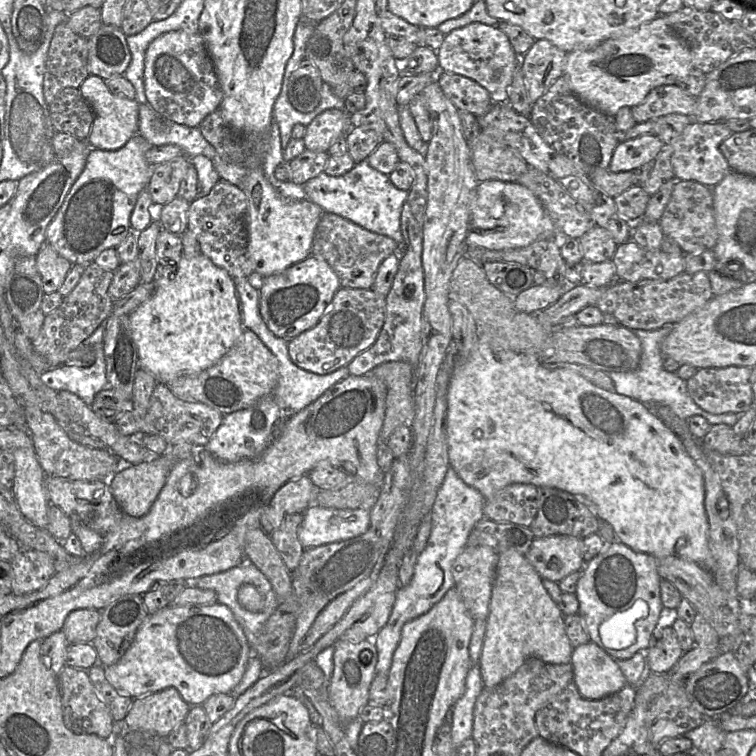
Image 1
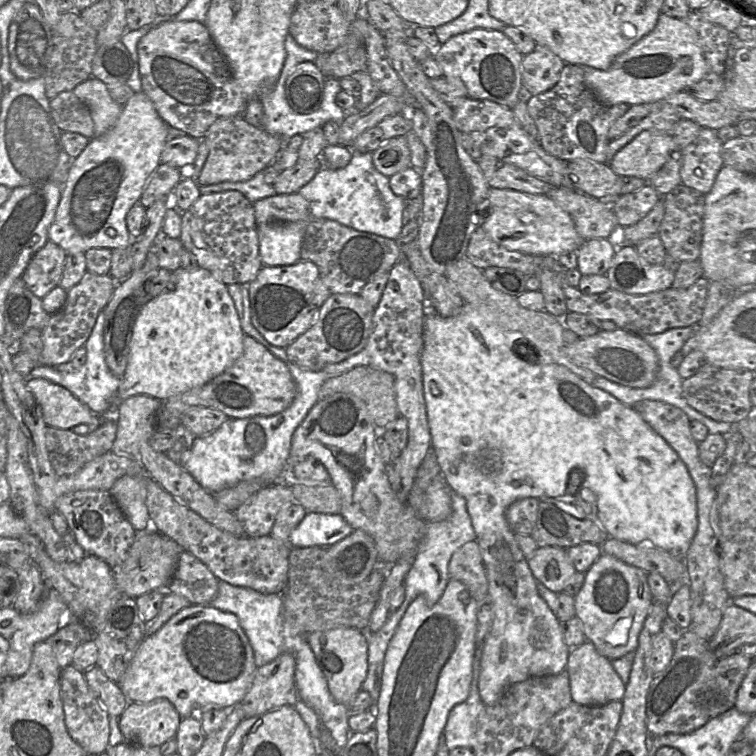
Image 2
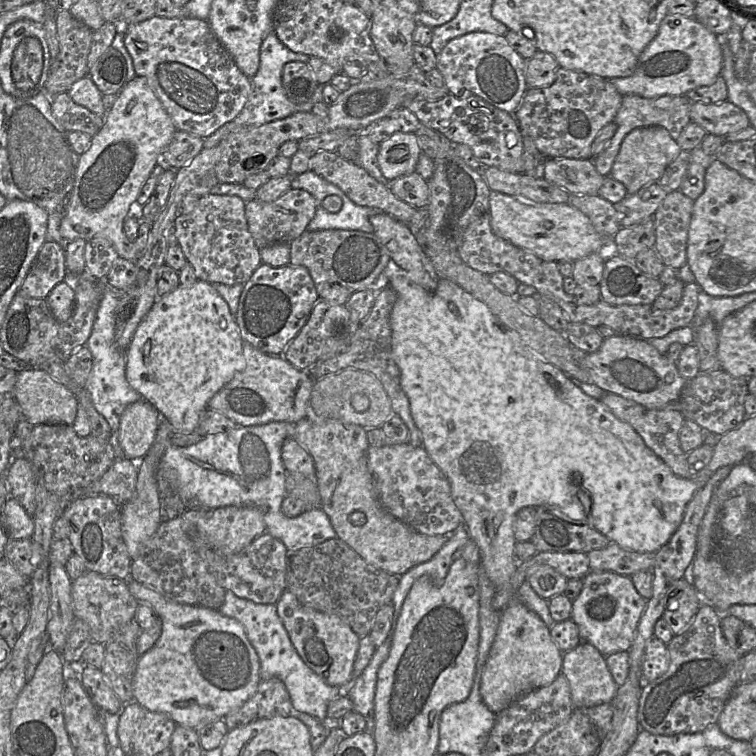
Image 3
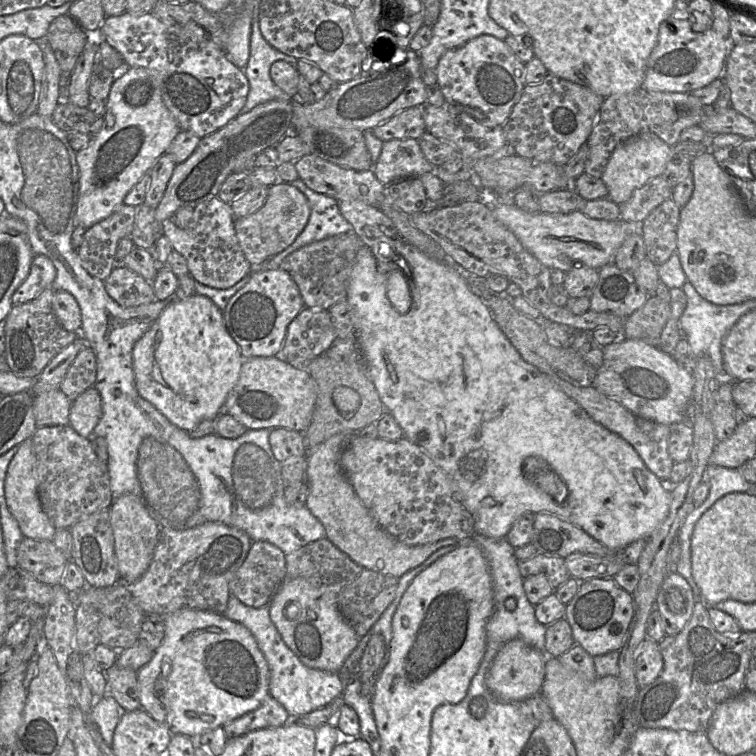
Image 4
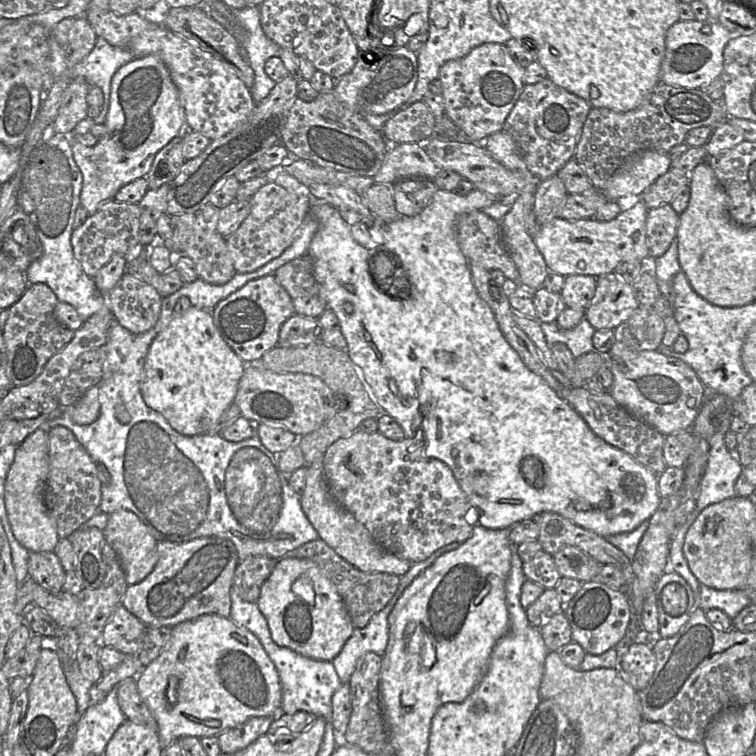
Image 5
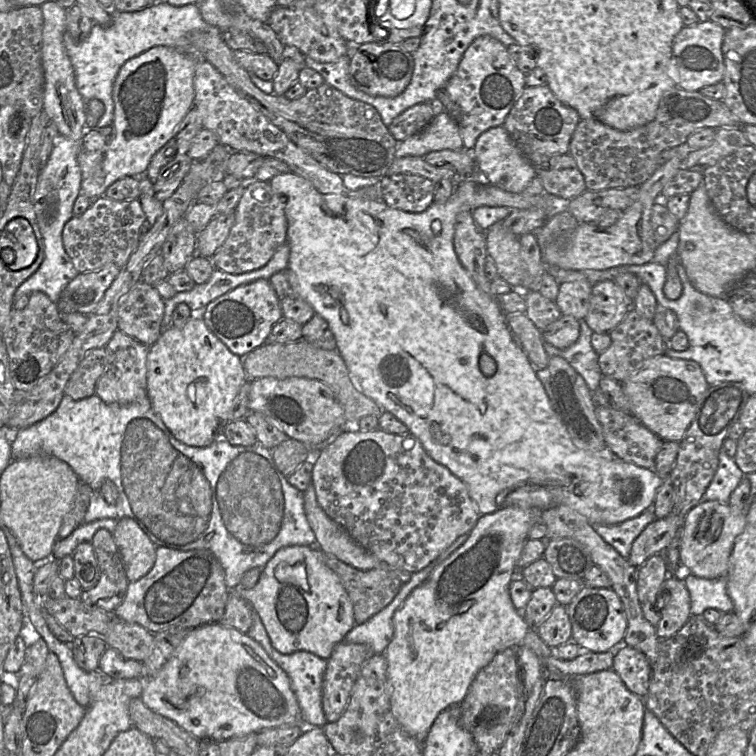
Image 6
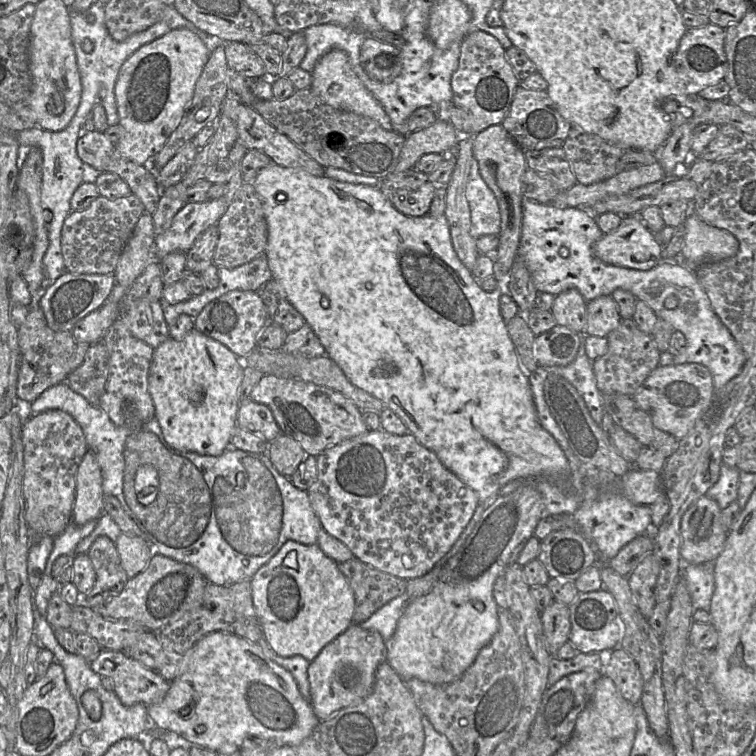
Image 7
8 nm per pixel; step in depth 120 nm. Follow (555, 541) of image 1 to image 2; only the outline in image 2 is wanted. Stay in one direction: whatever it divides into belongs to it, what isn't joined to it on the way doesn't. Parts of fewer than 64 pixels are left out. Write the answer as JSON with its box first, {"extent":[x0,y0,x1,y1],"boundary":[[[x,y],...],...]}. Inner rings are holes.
{"extent":[528,547,577,594],"boundary":[[[538,547],[528,563],[535,579],[557,594],[577,572],[566,549],[560,547]]]}

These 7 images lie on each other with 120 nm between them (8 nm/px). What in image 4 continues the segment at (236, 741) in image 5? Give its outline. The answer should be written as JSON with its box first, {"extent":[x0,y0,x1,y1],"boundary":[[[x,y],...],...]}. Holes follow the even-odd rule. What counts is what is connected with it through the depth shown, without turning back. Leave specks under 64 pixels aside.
{"extent":[223,695,292,739],"boundary":[[[269,695],[257,709],[223,727],[226,739],[231,739],[257,729],[283,726],[290,721],[292,718],[284,706]]]}

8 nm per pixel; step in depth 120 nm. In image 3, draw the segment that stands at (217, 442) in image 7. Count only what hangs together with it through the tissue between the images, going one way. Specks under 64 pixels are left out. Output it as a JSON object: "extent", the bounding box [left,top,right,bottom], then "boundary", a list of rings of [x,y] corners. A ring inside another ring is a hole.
{"extent":[126,279,246,432],"boundary":[[[198,279],[191,286],[179,285],[175,290],[158,298],[143,318],[126,350],[126,379],[135,391],[141,394],[146,401],[151,403],[161,413],[161,417],[165,417],[172,424],[174,430],[194,432],[198,428],[202,413],[208,408],[210,399],[225,387],[237,373],[245,368],[246,361],[243,354],[243,345],[244,341],[241,337],[239,326],[226,300],[211,283]]]}

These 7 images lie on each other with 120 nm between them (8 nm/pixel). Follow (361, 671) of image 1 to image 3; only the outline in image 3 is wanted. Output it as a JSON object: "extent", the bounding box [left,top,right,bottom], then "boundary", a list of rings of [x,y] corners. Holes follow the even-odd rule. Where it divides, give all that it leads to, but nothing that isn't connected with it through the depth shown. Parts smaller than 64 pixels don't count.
{"extent":[275,590,360,687],"boundary":[[[289,590],[281,595],[275,605],[293,646],[305,664],[326,683],[337,687],[347,685],[353,677],[360,642],[360,637],[350,625],[334,614],[303,605]]]}

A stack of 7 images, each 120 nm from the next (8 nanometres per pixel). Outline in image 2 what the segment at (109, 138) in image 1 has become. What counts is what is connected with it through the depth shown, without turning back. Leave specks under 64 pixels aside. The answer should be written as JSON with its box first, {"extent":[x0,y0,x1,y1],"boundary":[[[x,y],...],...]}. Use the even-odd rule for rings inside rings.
{"extent":[72,77,122,137],"boundary":[[[90,77],[72,91],[90,110],[94,122],[94,137],[104,134],[114,126],[122,106],[113,101],[104,82]]]}

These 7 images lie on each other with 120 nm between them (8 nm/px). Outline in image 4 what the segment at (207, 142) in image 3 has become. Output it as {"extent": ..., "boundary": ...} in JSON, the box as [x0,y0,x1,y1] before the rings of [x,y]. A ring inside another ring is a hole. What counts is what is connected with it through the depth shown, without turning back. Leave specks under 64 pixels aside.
{"extent":[241,12,298,113],"boundary":[[[256,12],[252,19],[250,56],[243,69],[249,82],[249,93],[241,113],[246,113],[255,106],[270,100],[296,98],[288,96],[271,79],[270,67],[278,60],[295,66],[298,61],[296,58],[275,49],[265,40],[259,27],[258,13]]]}

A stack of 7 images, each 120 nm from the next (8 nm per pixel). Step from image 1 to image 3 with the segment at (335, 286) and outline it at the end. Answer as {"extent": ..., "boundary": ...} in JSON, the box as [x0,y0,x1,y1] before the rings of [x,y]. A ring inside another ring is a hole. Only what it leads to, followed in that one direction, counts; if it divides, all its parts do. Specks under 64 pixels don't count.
{"extent":[234,263,320,355],"boundary":[[[262,263],[250,279],[244,283],[234,317],[244,342],[250,343],[269,355],[281,355],[306,323],[314,305],[320,300],[315,284],[306,267],[290,264],[272,267]]]}

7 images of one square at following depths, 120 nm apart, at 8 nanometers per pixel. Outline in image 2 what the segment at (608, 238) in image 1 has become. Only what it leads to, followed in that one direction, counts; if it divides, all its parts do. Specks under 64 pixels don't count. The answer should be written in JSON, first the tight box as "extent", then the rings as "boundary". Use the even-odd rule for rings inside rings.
{"extent":[577,238,615,275],"boundary":[[[608,238],[584,240],[577,250],[577,269],[582,275],[604,275],[614,255],[615,248]]]}

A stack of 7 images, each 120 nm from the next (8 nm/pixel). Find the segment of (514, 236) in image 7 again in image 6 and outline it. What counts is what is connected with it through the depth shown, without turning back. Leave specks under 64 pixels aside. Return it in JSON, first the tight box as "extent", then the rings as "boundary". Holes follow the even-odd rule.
{"extent":[471,126,536,193],"boundary":[[[502,126],[483,132],[471,150],[477,172],[487,183],[511,193],[522,193],[536,176],[535,166],[522,154],[515,141]]]}

